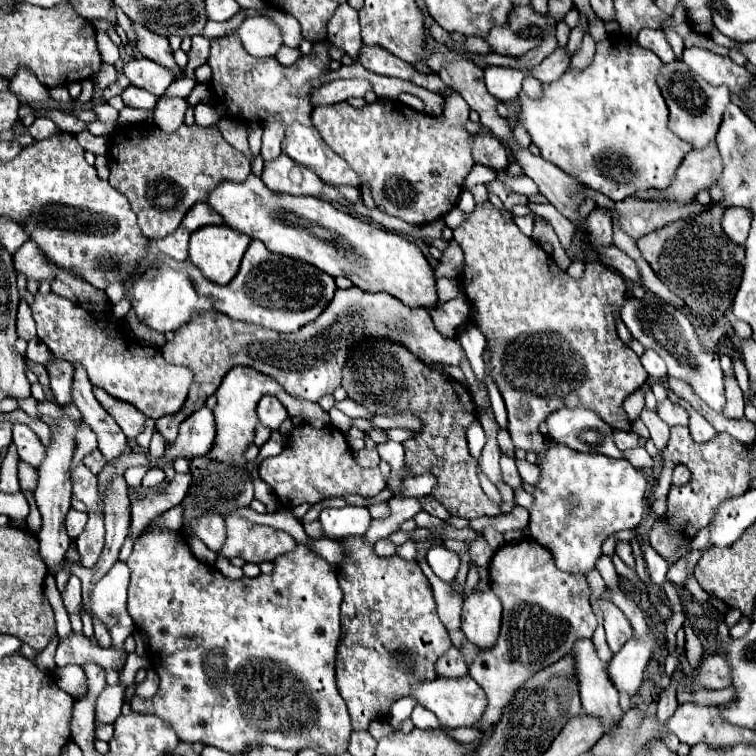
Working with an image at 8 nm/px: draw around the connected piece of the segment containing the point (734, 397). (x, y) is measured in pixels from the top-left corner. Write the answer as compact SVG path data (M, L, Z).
M725 378L725 390L727 390L727 406L723 414L727 418L743 418L743 392L737 386L737 380Z

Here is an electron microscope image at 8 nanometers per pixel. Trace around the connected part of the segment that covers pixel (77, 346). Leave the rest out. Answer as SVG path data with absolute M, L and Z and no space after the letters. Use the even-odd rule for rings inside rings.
M35 294L35 302L31 306L33 318L37 322L37 336L47 344L47 348L61 360L81 362L89 374L89 380L95 388L105 390L113 398L125 400L133 404L147 418L161 418L165 414L175 414L183 406L189 386L191 386L191 370L185 366L175 366L165 362L159 348L141 346L131 334L125 332L121 322L115 324L109 312L91 314L71 300L49 294ZM117 328L117 338L109 338L107 330Z

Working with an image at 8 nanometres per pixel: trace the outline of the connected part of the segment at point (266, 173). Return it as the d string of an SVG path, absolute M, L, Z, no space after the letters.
M287 154L265 162L261 178L269 190L295 196L319 196L321 188L325 186L313 170L293 162Z

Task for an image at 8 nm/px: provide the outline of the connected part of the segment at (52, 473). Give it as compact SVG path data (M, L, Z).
M47 400L39 402L37 404L37 410L45 416L51 416L55 420L61 420L61 428L59 432L53 432L53 440L51 444L47 446L47 456L43 460L43 466L39 468L39 482L37 482L37 490L35 490L35 502L37 502L37 508L43 516L43 526L37 534L37 540L39 540L39 554L43 558L43 562L47 564L47 570L51 574L53 568L57 568L63 560L65 560L65 552L71 544L71 538L67 536L67 530L65 530L65 516L71 508L71 478L69 478L69 464L71 464L71 458L73 458L73 450L75 450L75 432L77 432L77 424L81 424L83 420L69 420L61 414L61 408L57 404L51 404Z

